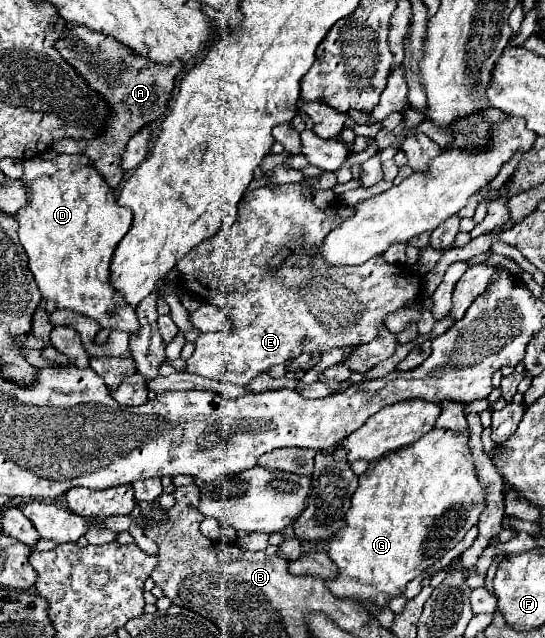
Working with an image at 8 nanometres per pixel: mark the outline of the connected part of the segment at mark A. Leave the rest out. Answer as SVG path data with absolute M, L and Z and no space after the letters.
M68 27L68 33L62 41L58 41L56 47L66 61L70 61L72 67L86 79L86 83L102 93L110 105L114 105L114 117L110 119L110 125L106 133L94 141L74 141L74 139L62 139L54 141L52 149L56 153L72 153L72 155L86 155L92 159L92 165L96 171L104 177L104 181L116 189L120 179L124 177L124 171L120 169L120 155L124 153L124 147L132 133L136 129L140 131L150 121L156 121L164 111L166 103L170 99L174 77L180 71L180 63L174 63L170 67L162 67L156 63L150 63L146 57L134 57L126 47L118 45L112 37L104 37L102 33L90 33L90 29L84 27Z

